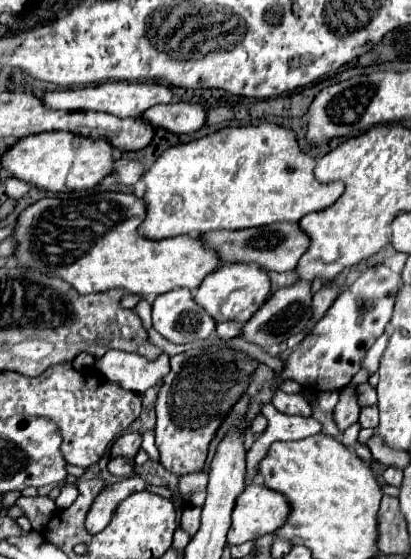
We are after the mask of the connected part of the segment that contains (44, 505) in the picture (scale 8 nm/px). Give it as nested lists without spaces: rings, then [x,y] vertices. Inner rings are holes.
[[[20,497],[16,505],[24,509],[26,517],[30,519],[36,531],[42,531],[48,525],[48,519],[54,515],[54,509],[56,509],[54,501],[48,497]]]

